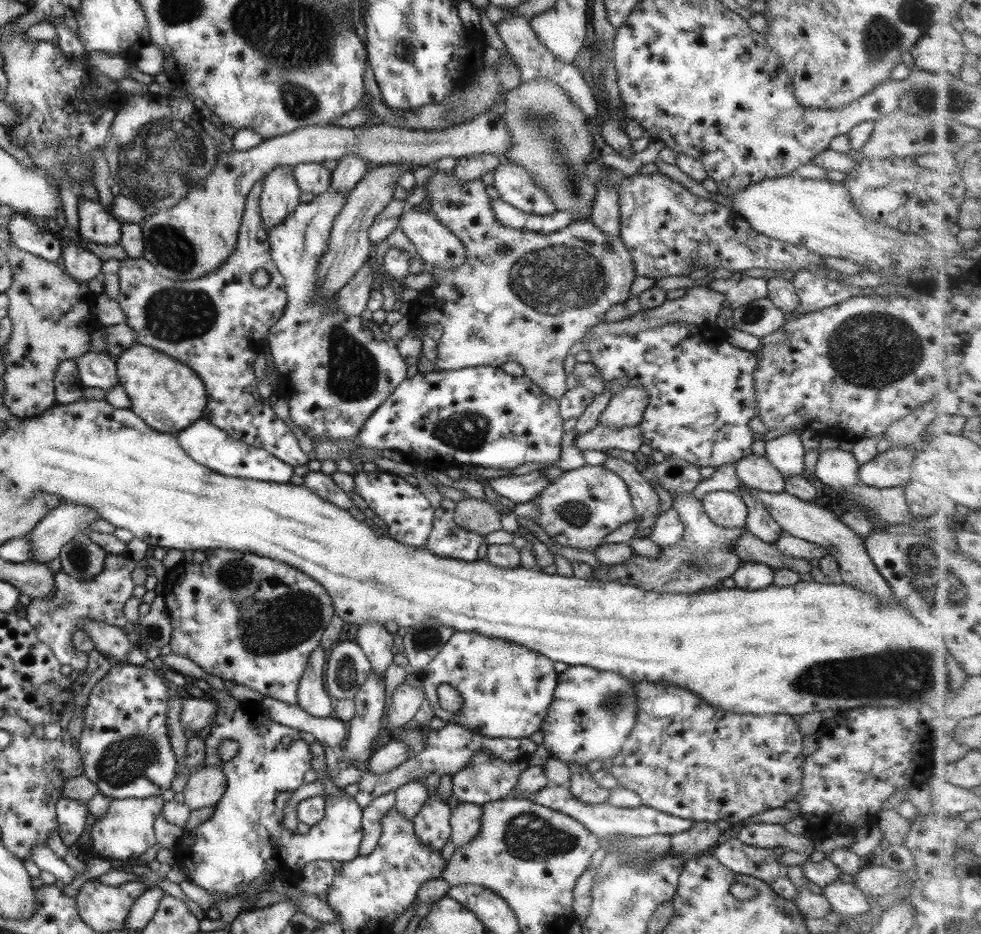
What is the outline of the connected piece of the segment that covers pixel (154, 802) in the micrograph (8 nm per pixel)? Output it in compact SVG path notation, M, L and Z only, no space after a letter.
M160 795L143 799L110 800L105 816L95 819L93 826L85 826L90 834L92 852L97 852L101 858L119 860L128 868L149 846L155 846L152 824L162 806Z

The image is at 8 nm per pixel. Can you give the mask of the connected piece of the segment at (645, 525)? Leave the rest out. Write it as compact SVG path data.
M607 456L602 465L614 472L627 485L633 507L632 521L637 527L637 532L642 537L651 535L655 518L660 516L659 498L653 491L652 483L645 481L634 465L622 459Z

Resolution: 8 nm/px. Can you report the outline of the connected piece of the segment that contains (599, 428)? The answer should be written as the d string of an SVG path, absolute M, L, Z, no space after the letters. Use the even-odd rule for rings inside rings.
M601 423L574 436L573 446L583 450L600 450L605 452L610 448L618 448L625 452L637 452L642 444L642 434L638 426L623 426L621 428L607 428Z

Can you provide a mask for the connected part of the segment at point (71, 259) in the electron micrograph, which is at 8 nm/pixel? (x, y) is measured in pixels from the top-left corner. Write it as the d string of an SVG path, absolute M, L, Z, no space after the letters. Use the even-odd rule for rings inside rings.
M62 245L61 254L58 263L65 273L67 273L75 282L85 282L100 277L100 268L102 261L91 251L77 246Z

